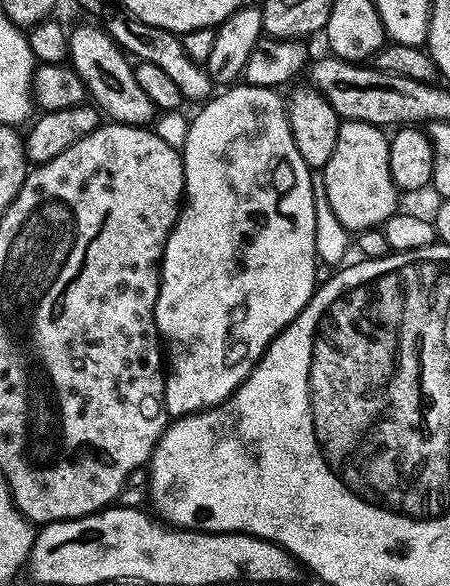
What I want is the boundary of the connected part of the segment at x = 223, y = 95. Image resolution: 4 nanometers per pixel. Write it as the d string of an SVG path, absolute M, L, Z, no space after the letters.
M236 83L216 92L200 108L204 109L195 118L193 116L190 118L187 126L185 143L181 146L184 198L179 217L165 243L155 308L155 325L159 328L160 338L165 346L165 357L169 362L169 368L165 373L167 386L163 400L166 412L172 413L170 416L175 419L185 417L188 413L198 413L204 409L222 406L223 402L234 393L235 388L247 378L248 370L242 369L239 365L246 366L248 363L258 361L259 356L267 350L267 344L303 310L305 303L317 288L312 170L305 163L305 159L301 159L301 151L297 151L297 143L293 143L293 131L289 127L284 98L282 96L279 98L275 93L278 92L266 85Z

